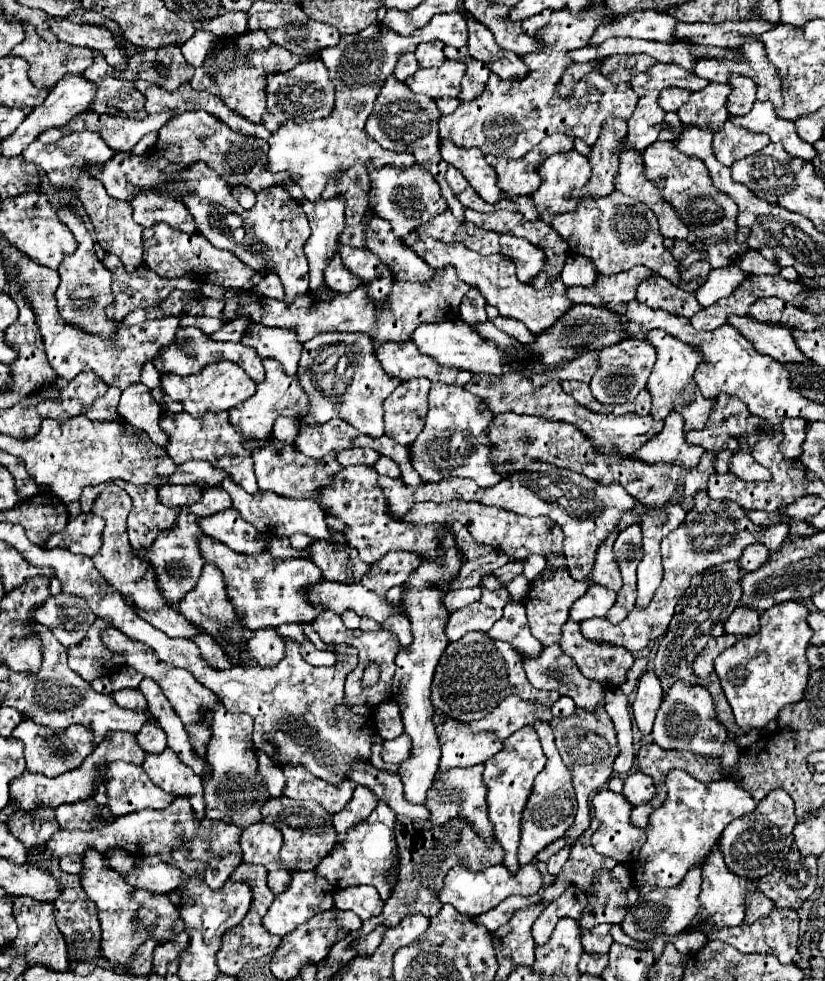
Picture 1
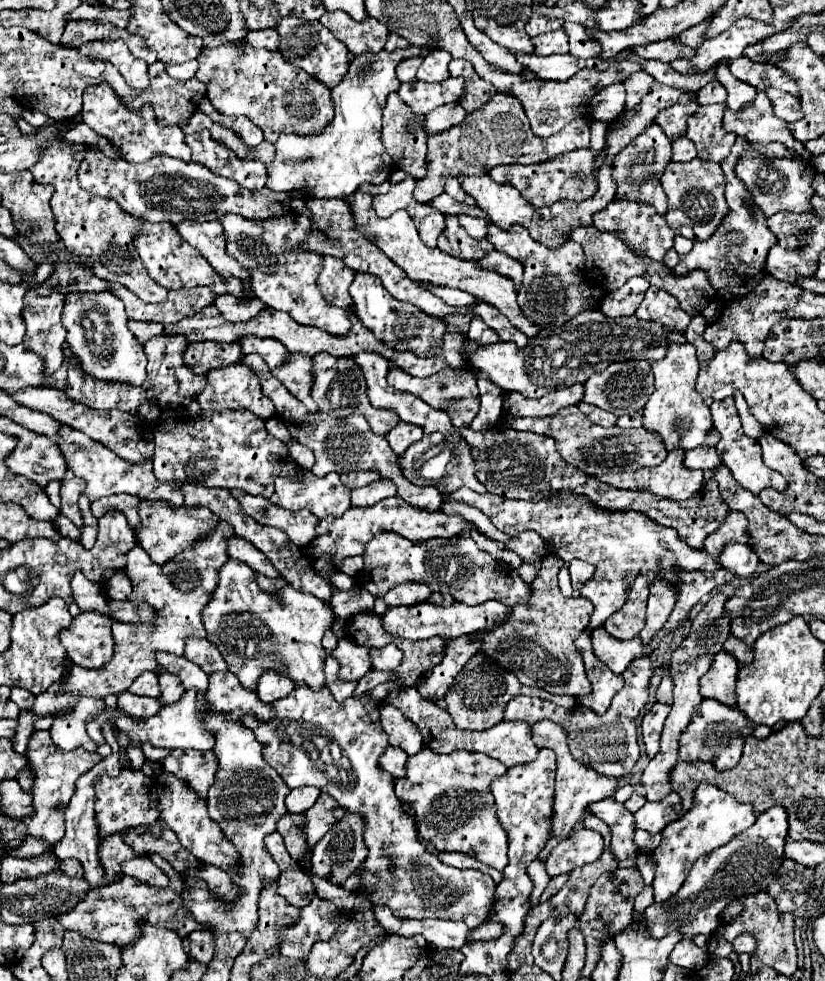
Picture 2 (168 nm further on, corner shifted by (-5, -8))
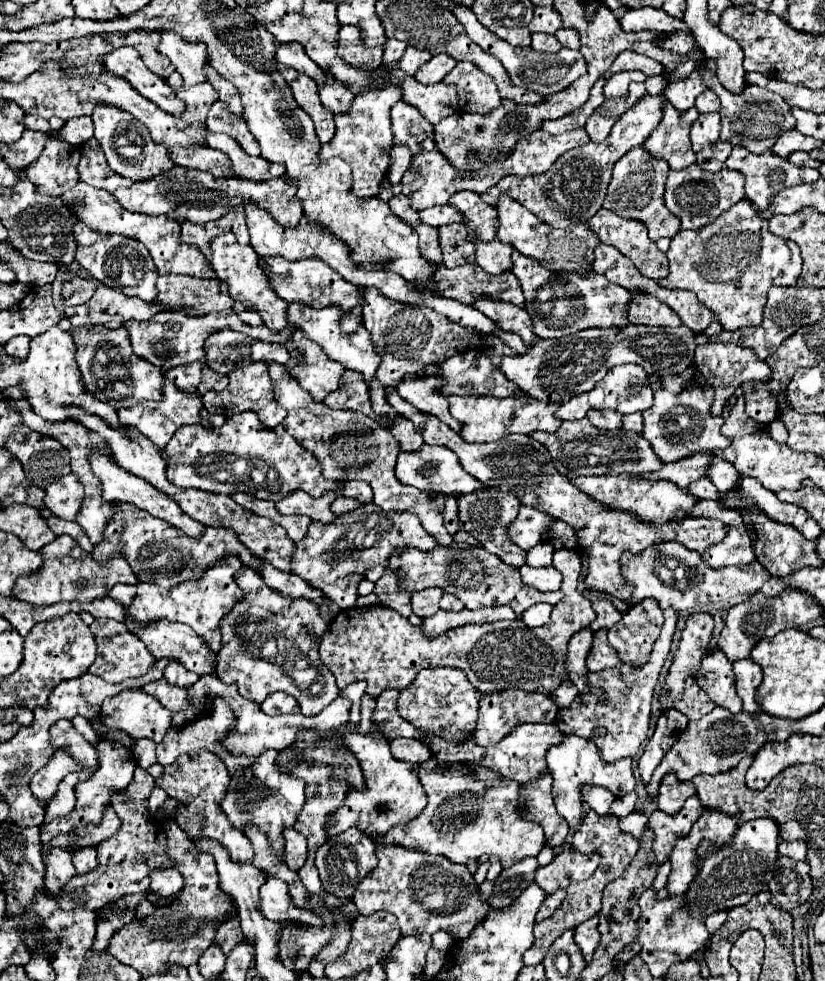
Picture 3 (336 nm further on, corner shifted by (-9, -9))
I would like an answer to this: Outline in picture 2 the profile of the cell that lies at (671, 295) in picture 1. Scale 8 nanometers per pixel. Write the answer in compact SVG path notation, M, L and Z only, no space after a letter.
M657 287L647 289L645 299L635 311L635 317L661 323L669 331L685 331L691 321L691 317L677 305L677 299Z

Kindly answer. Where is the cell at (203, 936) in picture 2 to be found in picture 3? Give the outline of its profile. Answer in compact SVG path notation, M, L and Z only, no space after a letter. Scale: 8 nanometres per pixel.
M233 918L233 922L223 922L217 932L215 932L215 940L213 944L217 944L225 954L229 954L229 950L243 938L241 926L237 922L237 918Z

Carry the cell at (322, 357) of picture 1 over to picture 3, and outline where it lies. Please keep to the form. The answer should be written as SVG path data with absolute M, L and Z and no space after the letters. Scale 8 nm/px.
M345 370L345 374L341 376L341 384L335 392L327 394L327 398L323 400L329 408L337 408L337 410L353 410L353 412L363 412L365 416L373 416L376 421L391 428L391 421L385 417L377 417L373 412L371 400L369 400L369 390L365 380L361 378L361 374L357 374L355 370Z

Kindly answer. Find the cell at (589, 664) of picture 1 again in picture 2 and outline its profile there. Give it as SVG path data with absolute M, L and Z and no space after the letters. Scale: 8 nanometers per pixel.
M583 631L575 639L575 645L577 645L579 653L583 655L585 673L589 677L589 681L591 681L591 693L577 699L577 703L581 703L581 705L593 709L597 715L601 715L601 713L605 713L609 709L611 699L615 697L615 693L621 691L623 677L611 673L611 669L607 669L605 665L601 665L597 661L597 657L593 655L593 649L591 649L591 633L589 631Z

